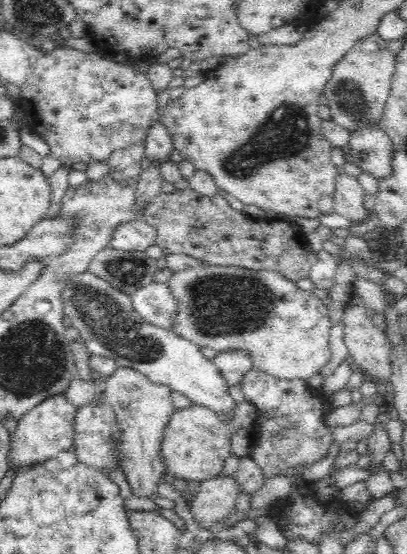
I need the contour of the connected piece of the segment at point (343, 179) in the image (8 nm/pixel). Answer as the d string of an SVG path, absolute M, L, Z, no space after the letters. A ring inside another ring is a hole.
M340 172L336 178L332 213L344 215L352 223L363 222L369 212L364 207L366 192L357 178Z

